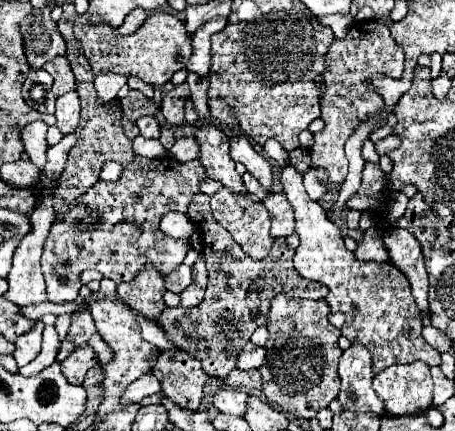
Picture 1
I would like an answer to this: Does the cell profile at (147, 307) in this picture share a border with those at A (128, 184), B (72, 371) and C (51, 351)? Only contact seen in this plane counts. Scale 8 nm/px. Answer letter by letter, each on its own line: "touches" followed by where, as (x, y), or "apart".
A: touches (141, 270)
B: apart
C: apart

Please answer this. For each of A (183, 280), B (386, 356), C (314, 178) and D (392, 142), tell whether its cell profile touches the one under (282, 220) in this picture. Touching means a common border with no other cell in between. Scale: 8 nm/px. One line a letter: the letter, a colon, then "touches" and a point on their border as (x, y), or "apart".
A: apart
B: touches (292, 210)
C: apart
D: apart

